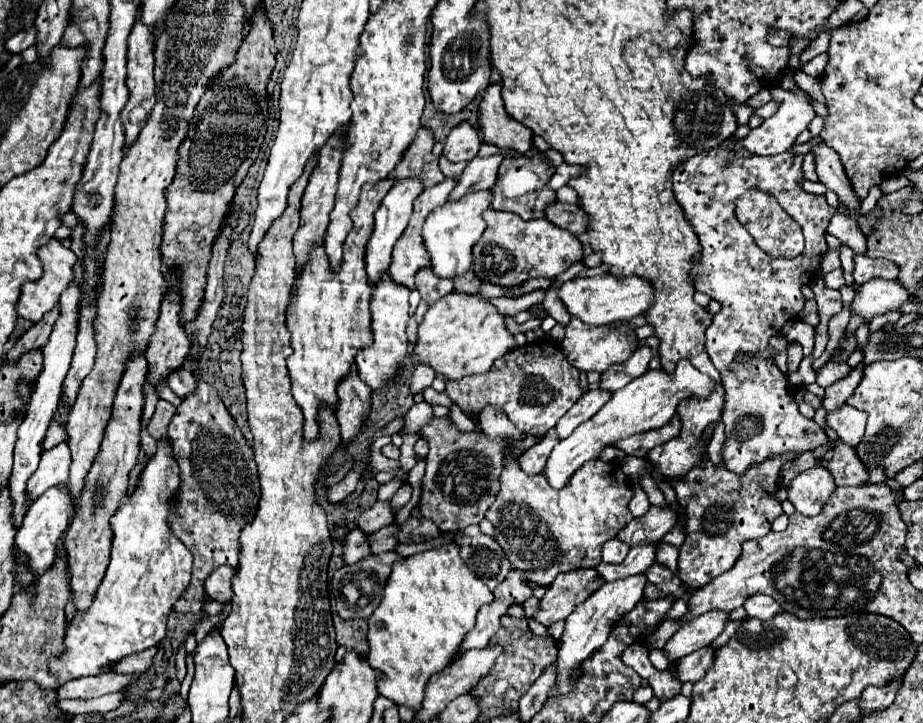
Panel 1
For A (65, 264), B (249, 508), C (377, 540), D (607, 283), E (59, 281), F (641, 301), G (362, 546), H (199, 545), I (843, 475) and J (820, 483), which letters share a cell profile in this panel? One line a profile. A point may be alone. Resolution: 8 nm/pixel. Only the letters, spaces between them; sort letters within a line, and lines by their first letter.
A E
B H
C
D F
G
I
J

